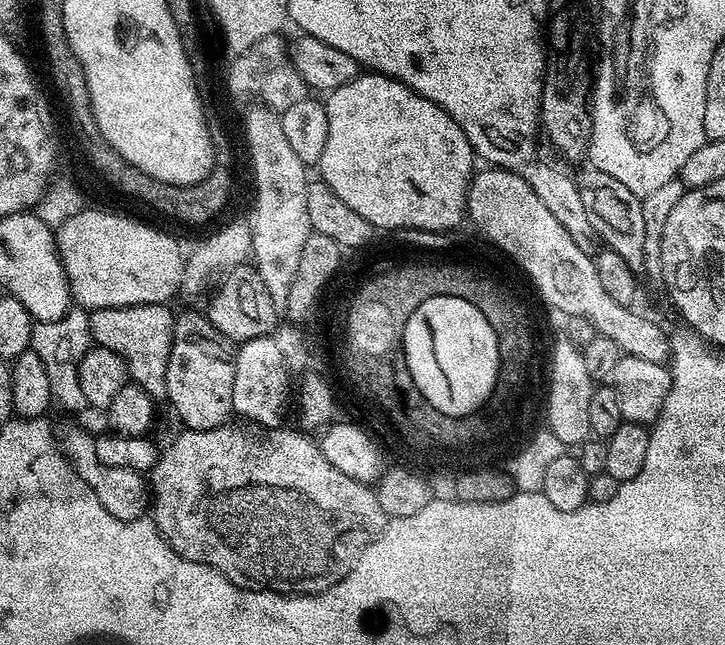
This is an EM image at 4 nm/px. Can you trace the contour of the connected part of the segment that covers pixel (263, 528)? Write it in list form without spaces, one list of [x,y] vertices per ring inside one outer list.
[[[229,422],[222,426],[218,426],[214,430],[202,430],[201,432],[194,432],[191,430],[181,431],[181,436],[178,437],[165,452],[163,449],[163,451],[159,453],[156,463],[153,464],[150,469],[150,512],[154,517],[156,528],[160,531],[161,536],[164,537],[167,544],[182,558],[193,560],[199,564],[209,564],[211,568],[221,572],[229,582],[236,584],[240,588],[255,588],[266,592],[282,592],[285,594],[311,594],[314,592],[321,592],[330,586],[334,586],[342,577],[348,575],[348,571],[352,569],[352,563],[354,563],[360,556],[360,551],[384,529],[386,523],[384,511],[382,510],[382,506],[378,506],[376,493],[369,487],[369,485],[358,482],[354,478],[349,478],[347,474],[342,474],[342,470],[337,470],[335,466],[330,466],[330,462],[326,462],[326,458],[322,454],[319,443],[317,443],[315,439],[307,440],[307,438],[304,437],[307,435],[305,435],[303,431],[295,431],[296,432],[291,432],[291,430],[288,429],[288,426],[281,426],[279,428],[261,428],[259,424],[249,424],[247,422]]]

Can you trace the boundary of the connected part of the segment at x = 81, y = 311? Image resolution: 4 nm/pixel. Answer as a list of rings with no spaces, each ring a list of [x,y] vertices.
[[[72,306],[62,318],[42,320],[32,325],[31,351],[36,352],[38,358],[42,358],[42,366],[46,366],[53,401],[68,412],[80,412],[88,408],[86,394],[82,394],[82,385],[78,383],[80,359],[94,344],[88,317],[89,313],[83,307]]]

